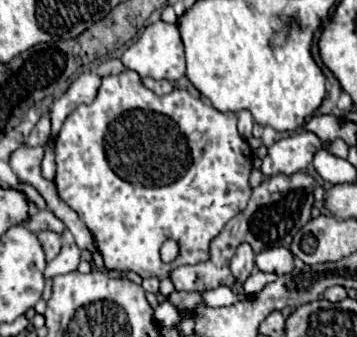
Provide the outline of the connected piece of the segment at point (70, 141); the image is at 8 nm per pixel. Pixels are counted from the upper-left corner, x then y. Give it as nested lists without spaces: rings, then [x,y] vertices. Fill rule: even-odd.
[[[126,69],[120,75],[108,75],[102,77],[102,85],[98,89],[96,99],[90,105],[80,105],[76,107],[66,123],[62,125],[58,137],[56,137],[56,187],[58,187],[58,195],[78,213],[80,221],[90,229],[90,233],[94,235],[94,241],[98,241],[98,251],[104,257],[104,265],[108,269],[116,269],[116,271],[134,271],[138,273],[142,279],[146,277],[168,277],[168,273],[172,273],[172,269],[178,269],[180,265],[196,265],[200,261],[208,261],[208,249],[212,243],[212,237],[218,237],[220,231],[224,229],[224,225],[238,215],[244,205],[248,205],[248,197],[250,197],[250,185],[248,185],[248,175],[252,171],[252,149],[250,145],[240,137],[238,129],[236,129],[236,113],[222,113],[218,109],[212,107],[212,103],[206,103],[198,97],[192,97],[186,89],[174,89],[168,95],[158,97],[154,91],[146,89],[142,85],[142,79],[136,71]],[[166,239],[176,239],[180,243],[180,255],[176,261],[172,261],[170,265],[164,263],[160,259],[160,247]]]

